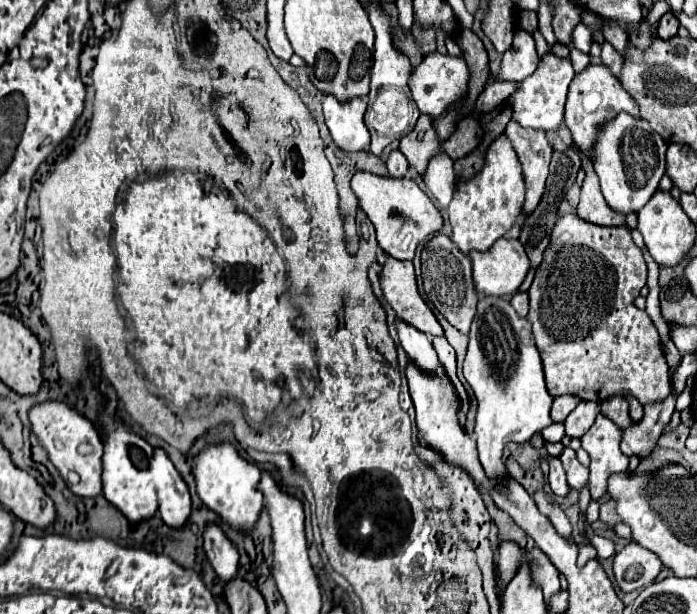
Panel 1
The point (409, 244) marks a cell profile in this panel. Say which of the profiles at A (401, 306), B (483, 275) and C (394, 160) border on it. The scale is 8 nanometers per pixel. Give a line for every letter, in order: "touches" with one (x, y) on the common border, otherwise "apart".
A: touches (396, 258)
B: apart
C: touches (395, 177)

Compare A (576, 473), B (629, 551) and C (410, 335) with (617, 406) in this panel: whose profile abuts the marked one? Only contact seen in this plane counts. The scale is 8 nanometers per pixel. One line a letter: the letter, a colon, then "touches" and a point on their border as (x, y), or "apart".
A: apart
B: apart
C: apart

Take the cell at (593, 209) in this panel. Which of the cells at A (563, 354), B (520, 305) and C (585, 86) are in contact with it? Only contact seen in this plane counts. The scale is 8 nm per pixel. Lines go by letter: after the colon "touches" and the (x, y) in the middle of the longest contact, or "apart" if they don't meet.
A: touches (596, 223)
B: apart
C: touches (581, 151)

